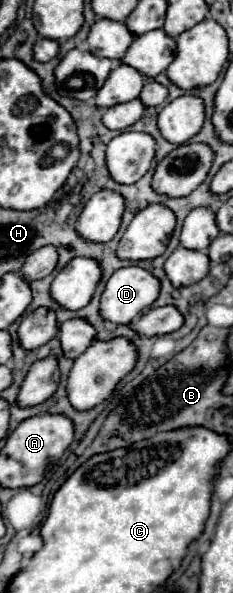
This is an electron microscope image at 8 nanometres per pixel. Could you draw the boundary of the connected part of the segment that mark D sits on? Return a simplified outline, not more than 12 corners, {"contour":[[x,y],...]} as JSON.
{"contour":[[138,266],[116,270],[100,316],[130,324],[152,306],[160,282]]}

